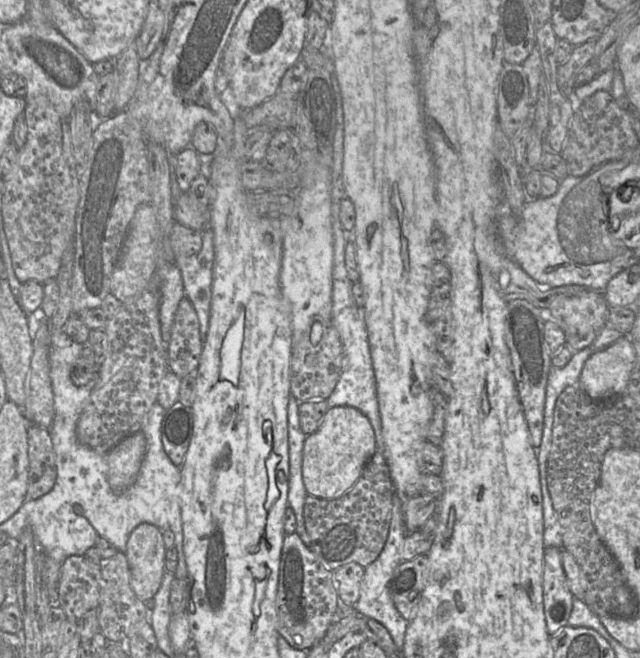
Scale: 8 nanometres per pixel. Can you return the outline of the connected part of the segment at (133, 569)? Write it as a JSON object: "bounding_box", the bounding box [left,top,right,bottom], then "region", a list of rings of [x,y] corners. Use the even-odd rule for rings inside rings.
{"bounding_box":[124,523,166,603],"region":[[[149,523],[139,524],[130,534],[124,554],[132,591],[143,603],[151,601],[166,570],[162,530]]]}

